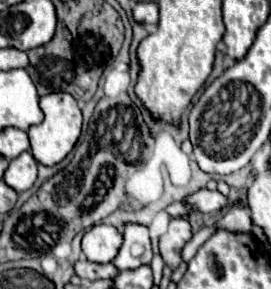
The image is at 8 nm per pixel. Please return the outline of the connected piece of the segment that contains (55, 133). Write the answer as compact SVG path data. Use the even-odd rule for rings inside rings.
M50 93L40 97L40 109L44 111L44 121L38 125L32 125L28 129L28 137L30 137L34 159L42 165L52 167L60 163L76 145L80 137L80 127L82 127L82 113L76 99L70 93Z

